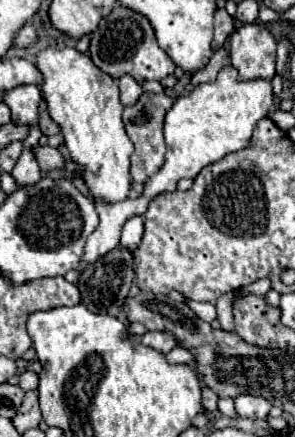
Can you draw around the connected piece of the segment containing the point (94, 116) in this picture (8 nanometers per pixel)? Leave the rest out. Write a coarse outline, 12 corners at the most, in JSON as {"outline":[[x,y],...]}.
{"outline":[[74,47],[36,53],[40,91],[84,183],[130,191],[118,85]]}

